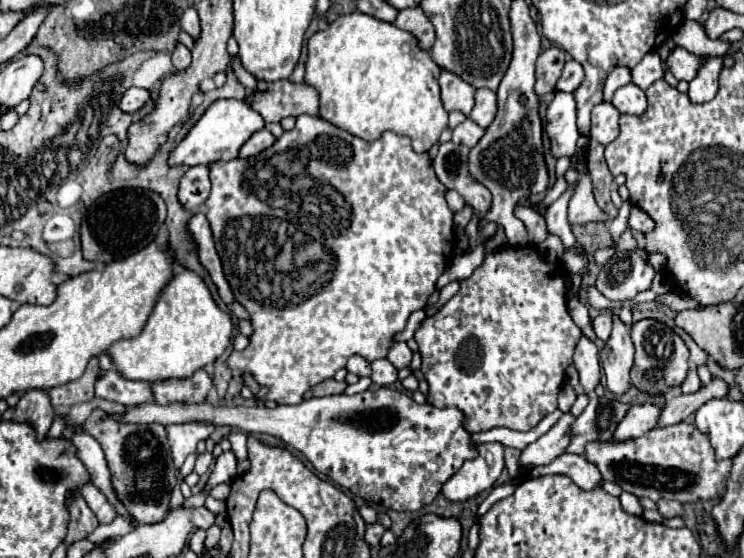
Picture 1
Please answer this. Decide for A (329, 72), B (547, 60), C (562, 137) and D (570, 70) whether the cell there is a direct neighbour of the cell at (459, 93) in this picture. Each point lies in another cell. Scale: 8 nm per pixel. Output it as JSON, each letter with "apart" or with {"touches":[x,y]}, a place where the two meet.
{"A":{"touches":[440,93]},"B":"apart","C":"apart","D":"apart"}

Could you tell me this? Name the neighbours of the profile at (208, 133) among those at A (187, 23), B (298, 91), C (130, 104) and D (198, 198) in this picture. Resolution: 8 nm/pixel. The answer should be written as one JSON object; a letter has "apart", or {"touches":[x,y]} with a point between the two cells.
{"A":"apart","B":{"touches":[255,111]},"C":"apart","D":{"touches":[198,165]}}

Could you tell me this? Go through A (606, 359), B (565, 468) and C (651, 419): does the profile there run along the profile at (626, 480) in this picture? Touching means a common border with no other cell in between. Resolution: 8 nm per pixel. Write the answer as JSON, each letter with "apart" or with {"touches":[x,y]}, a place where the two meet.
{"A":"apart","B":{"touches":[593,465]},"C":{"touches":[634,437]}}

